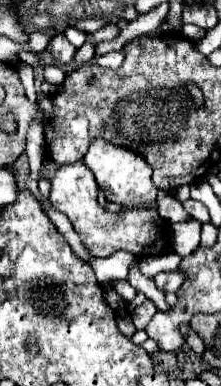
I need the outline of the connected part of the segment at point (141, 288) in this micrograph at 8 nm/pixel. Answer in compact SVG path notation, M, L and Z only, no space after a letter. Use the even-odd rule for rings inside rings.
M133 268L133 272L129 272L129 284L131 284L137 292L145 292L145 296L155 302L157 310L161 310L161 312L169 312L169 310L171 310L171 306L169 306L167 300L165 300L165 292L157 288L157 284L155 284L153 278L143 276L143 274L139 272L139 268Z

